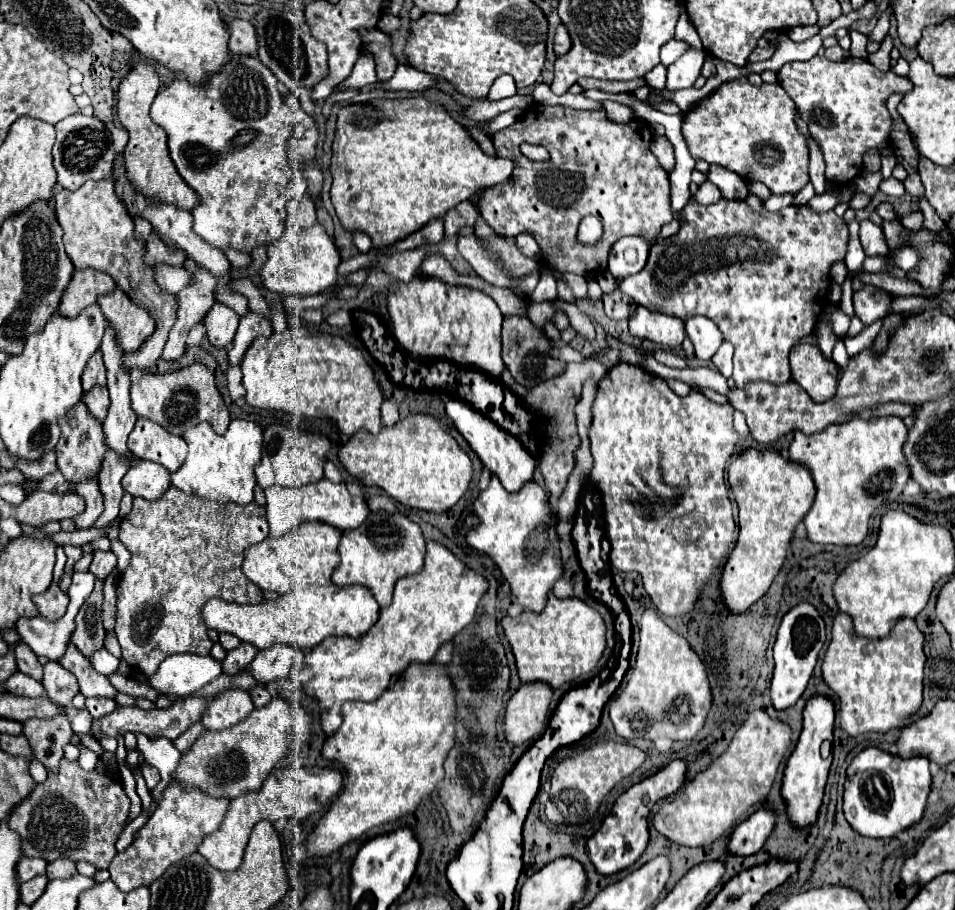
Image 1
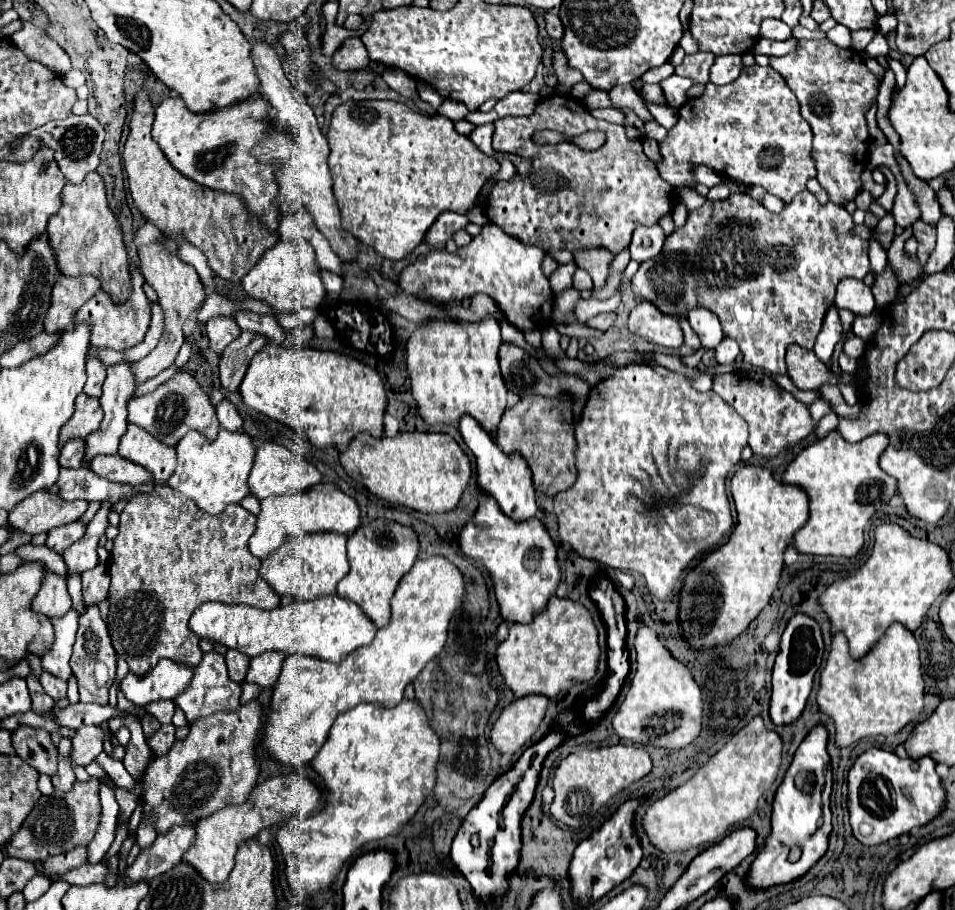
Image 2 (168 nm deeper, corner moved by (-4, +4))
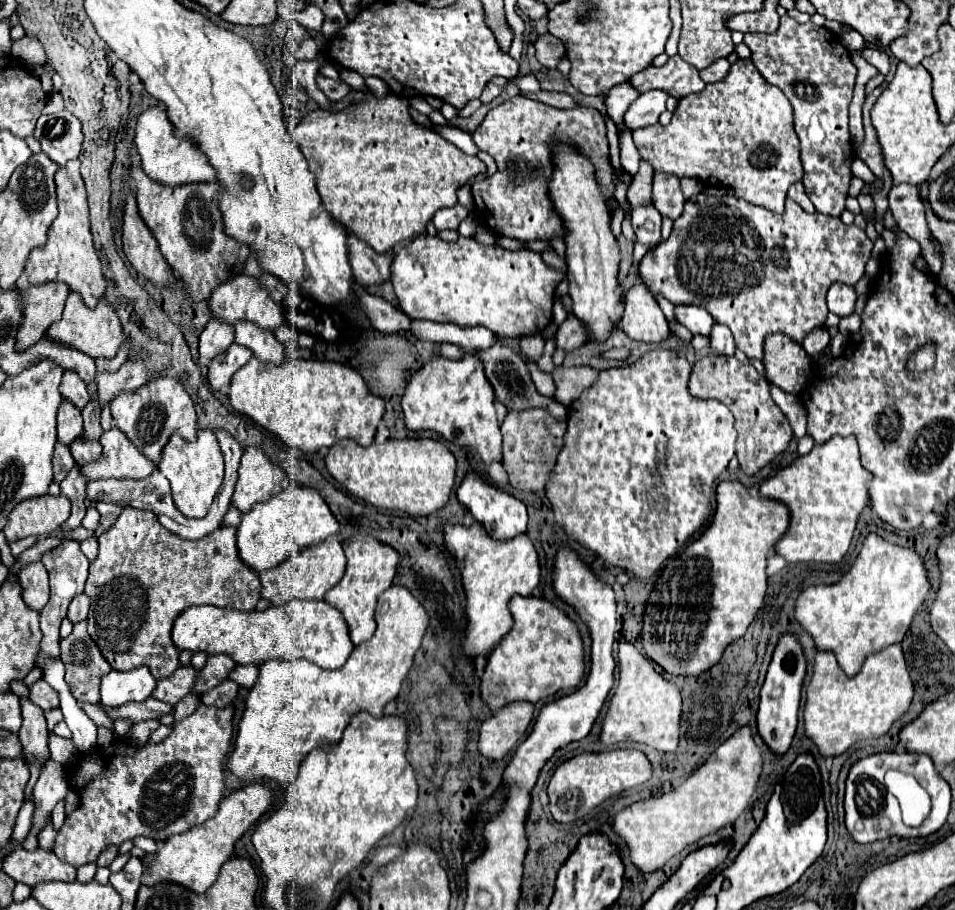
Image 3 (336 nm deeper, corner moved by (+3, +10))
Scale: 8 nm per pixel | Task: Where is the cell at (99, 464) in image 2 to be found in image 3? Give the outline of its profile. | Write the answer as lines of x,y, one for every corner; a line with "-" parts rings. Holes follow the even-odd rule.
75,440
69,444
69,448
79,466
87,466
89,462
95,462
97,458
101,458
99,440

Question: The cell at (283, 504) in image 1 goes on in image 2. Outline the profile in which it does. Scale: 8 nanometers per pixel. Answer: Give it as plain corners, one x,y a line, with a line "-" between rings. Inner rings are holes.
318,486
310,492
292,494
292,496
274,496
260,502
260,514
256,516
256,532
250,538
250,552
264,560
284,542
306,536
312,532
338,532
338,534
352,534
360,526
360,508
354,498
346,496
340,488
332,486

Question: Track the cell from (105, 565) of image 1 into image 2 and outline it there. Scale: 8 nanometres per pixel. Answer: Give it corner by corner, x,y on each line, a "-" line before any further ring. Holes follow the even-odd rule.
98,564
92,572
84,572
82,576
82,600
84,606
100,604
108,594
108,570
106,564

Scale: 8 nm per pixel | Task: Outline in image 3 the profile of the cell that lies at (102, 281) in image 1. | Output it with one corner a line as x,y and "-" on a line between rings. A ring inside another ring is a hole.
45,282
37,286
27,286
23,290
23,324
17,332
17,350
25,350
39,342
47,328
61,320
65,300
69,296
65,282

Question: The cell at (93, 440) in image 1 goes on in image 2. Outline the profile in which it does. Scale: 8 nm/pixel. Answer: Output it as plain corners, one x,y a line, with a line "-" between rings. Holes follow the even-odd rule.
72,440
60,450
58,464
62,468
80,468
82,456
84,456
84,440

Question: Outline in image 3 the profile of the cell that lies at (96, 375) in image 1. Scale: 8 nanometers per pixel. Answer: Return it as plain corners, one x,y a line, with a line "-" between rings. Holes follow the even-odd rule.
67,370
67,372
63,374
61,394
63,394
63,398
67,398
69,402
73,402
77,408
83,408
83,406
89,402
87,384
79,378
79,374
77,374
75,370

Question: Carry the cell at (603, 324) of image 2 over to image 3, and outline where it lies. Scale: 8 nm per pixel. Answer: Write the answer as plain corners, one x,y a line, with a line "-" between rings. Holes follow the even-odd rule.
573,314
559,326
557,334
555,334
555,340
557,340
557,348
563,348
565,352
569,350
575,350
579,348
581,344
585,344
587,340
587,326
575,318

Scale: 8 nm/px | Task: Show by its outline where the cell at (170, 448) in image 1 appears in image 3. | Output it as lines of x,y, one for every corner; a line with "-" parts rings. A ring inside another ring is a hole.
117,426
103,432
99,438
103,446
103,454
97,462
87,464
81,468
81,472
87,476
87,480
95,478
145,478
149,476
157,464
149,462

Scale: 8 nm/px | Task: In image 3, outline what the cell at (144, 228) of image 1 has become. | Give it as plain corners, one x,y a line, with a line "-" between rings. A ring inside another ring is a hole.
71,292
63,310
63,318
49,328
49,336
57,342
67,344
69,348
77,348
89,354
91,358
99,358
99,356
113,358
125,340
125,330
121,326
121,320
117,318
117,310
113,310
113,306
105,302
105,298
95,308
89,308
85,306
85,302
81,302
81,294

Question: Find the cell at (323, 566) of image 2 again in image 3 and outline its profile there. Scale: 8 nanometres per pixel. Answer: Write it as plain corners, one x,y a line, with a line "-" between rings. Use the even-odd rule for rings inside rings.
327,538
321,544
315,544
311,548
303,548
297,554
289,556
287,560
283,558
275,568
269,568
261,572
261,582
263,582
263,592
261,596
267,598
273,606
301,598
301,600
321,600
329,588
333,588
343,572
345,572
347,558
343,554
341,542
337,538

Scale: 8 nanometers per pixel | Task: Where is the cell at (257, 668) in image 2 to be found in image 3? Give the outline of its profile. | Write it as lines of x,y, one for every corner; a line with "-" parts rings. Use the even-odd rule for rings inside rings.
235,666
233,672
229,674
229,678
235,680
243,688
251,688
253,682
257,680
257,670
259,670
259,666

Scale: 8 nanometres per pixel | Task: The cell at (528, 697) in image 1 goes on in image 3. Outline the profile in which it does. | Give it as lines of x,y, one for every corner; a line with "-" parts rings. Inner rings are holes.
511,702
487,718
479,730
479,752
487,758
501,760
527,732
533,720
531,702

